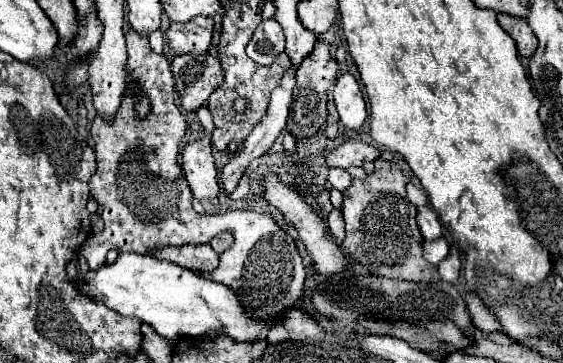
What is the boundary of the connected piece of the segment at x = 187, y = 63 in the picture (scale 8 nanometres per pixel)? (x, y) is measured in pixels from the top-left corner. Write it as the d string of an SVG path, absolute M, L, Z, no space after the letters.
M210 53L174 57L172 73L182 109L188 113L194 113L198 107L202 107L210 93L216 91L224 81L220 61Z

